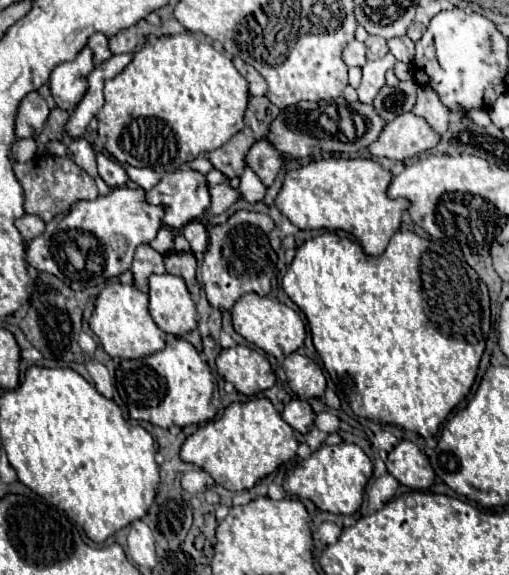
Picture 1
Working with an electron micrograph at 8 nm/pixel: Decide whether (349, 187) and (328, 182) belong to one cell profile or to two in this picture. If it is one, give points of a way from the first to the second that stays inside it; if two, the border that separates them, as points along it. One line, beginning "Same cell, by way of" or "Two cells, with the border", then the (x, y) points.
Same cell, by way of (339, 181)

